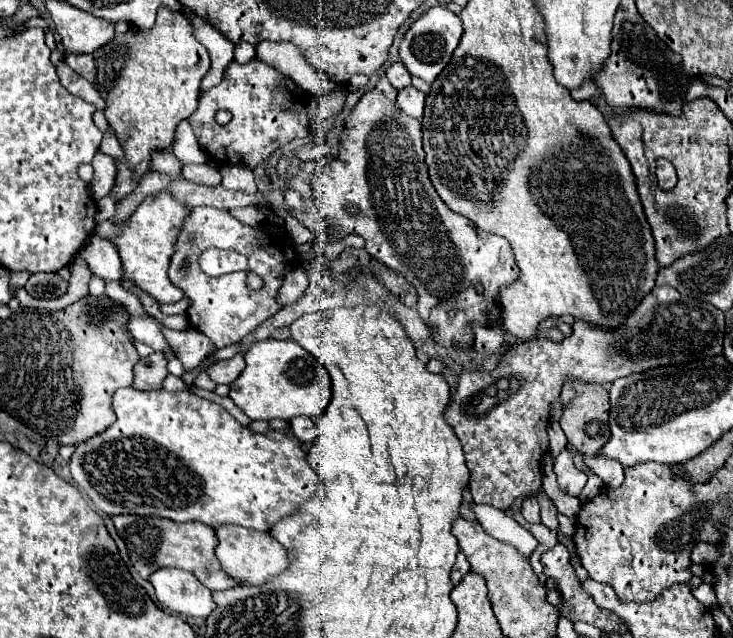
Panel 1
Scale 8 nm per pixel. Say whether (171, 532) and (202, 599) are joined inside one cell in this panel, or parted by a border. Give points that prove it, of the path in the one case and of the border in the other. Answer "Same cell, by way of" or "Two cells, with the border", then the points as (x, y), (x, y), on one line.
Two cells, with the border (150, 578), (150, 575), (152, 575), (154, 571), (157, 571), (161, 568), (180, 568), (186, 571), (190, 571), (191, 574), (194, 574), (212, 592)

